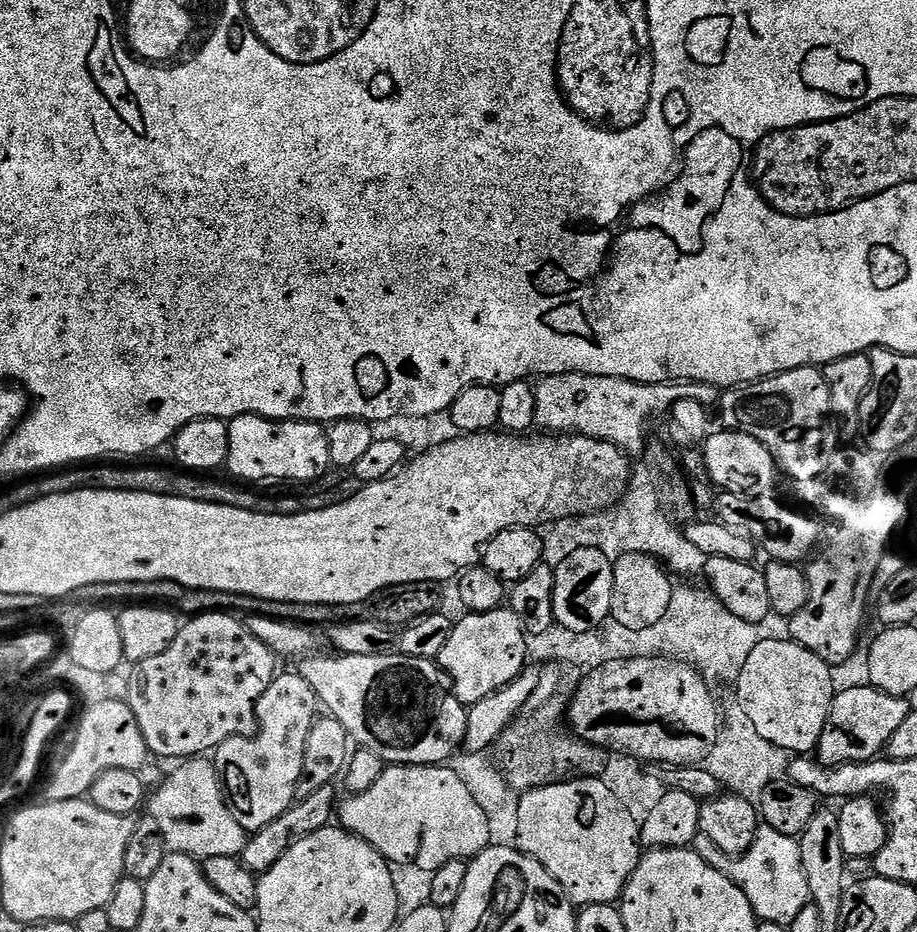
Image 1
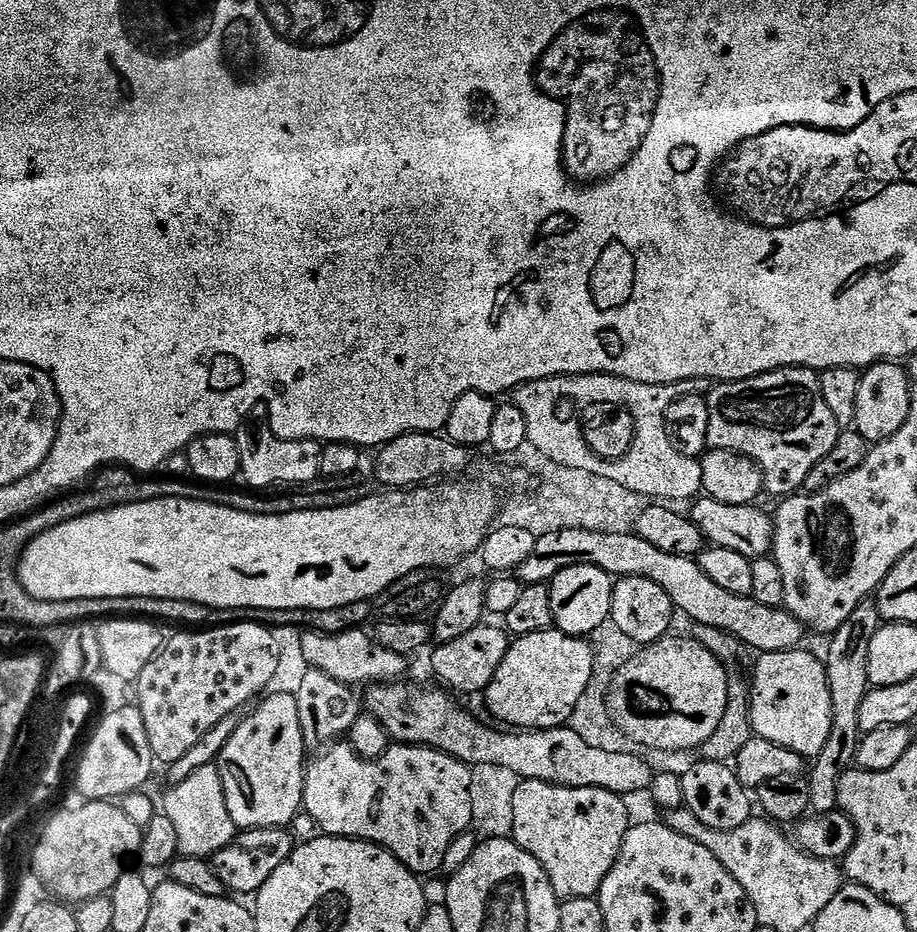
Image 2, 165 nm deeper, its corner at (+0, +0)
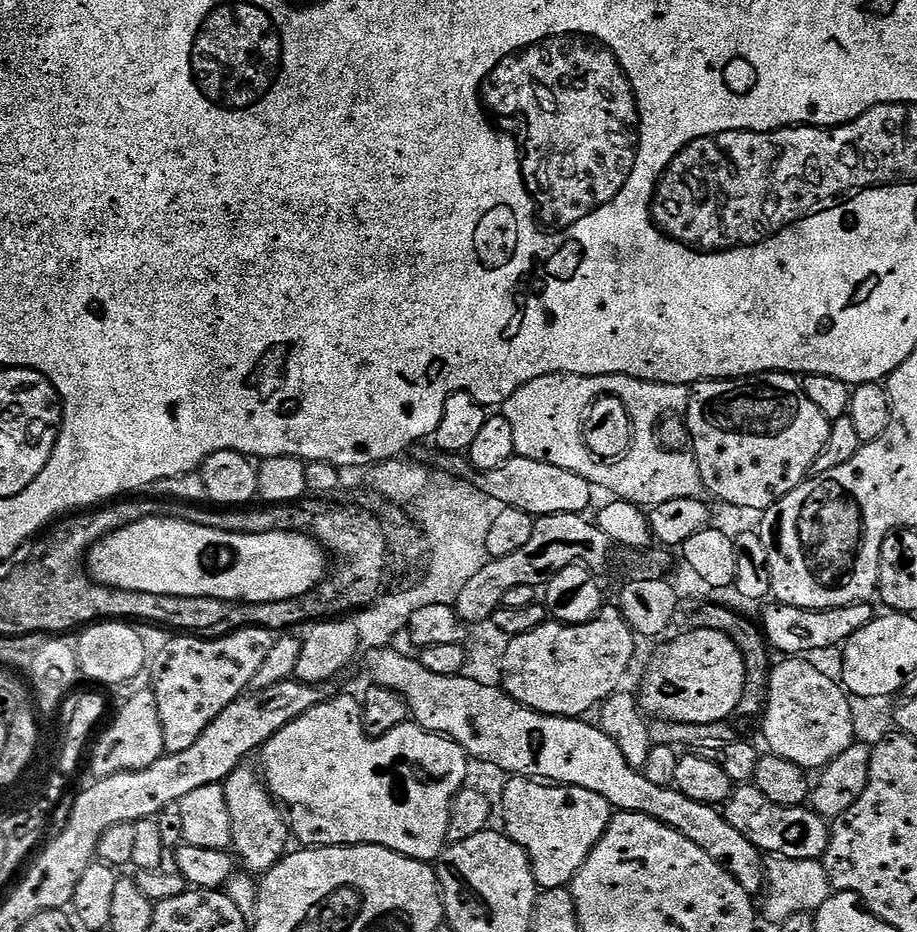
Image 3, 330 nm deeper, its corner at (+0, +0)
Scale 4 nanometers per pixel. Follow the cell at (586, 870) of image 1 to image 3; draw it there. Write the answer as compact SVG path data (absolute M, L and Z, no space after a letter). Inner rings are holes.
M512 776L503 785L503 808L503 831L528 853L532 873L541 889L571 885L596 843L604 837L604 831L608 829L608 823L612 821L614 815L612 805L606 802L606 798L602 798L602 794L594 794L594 790L573 788L571 784L549 784L526 776Z

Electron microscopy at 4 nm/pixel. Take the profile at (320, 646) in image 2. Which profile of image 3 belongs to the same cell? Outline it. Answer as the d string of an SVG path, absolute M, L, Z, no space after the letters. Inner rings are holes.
M395 647L373 648L367 653L368 664L372 667L372 684L381 684L390 690L394 690L399 696L408 701L408 710L411 719L428 732L436 732L440 736L450 737L458 746L462 746L473 761L481 760L482 765L491 766L504 774L512 776L526 776L533 780L547 782L549 784L571 784L573 788L582 790L594 790L594 794L602 794L606 802L613 809L621 812L637 812L646 814L690 838L694 846L706 850L718 866L726 869L731 876L746 890L749 896L756 898L766 888L766 856L761 852L746 834L734 830L730 822L726 822L723 811L719 807L702 802L694 802L694 798L686 798L675 786L658 786L646 778L643 771L630 762L622 750L618 750L615 740L607 736L604 729L595 723L587 724L584 718L570 716L547 716L541 712L530 710L522 706L514 698L504 693L503 687L482 686L474 682L470 677L463 674L459 676L447 676L446 674L434 674L422 666L422 662L415 656L403 656L395 652Z

